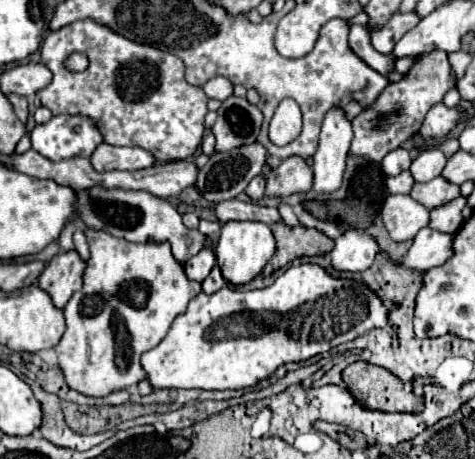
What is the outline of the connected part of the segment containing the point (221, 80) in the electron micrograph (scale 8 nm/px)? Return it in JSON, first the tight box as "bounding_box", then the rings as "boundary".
{"bounding_box":[203,77,233,101],"boundary":[[[215,77],[215,79],[211,79],[211,81],[205,83],[203,91],[205,91],[205,95],[207,95],[209,99],[225,101],[227,97],[233,95],[233,85],[231,85],[231,81],[225,79],[225,77]]]}

